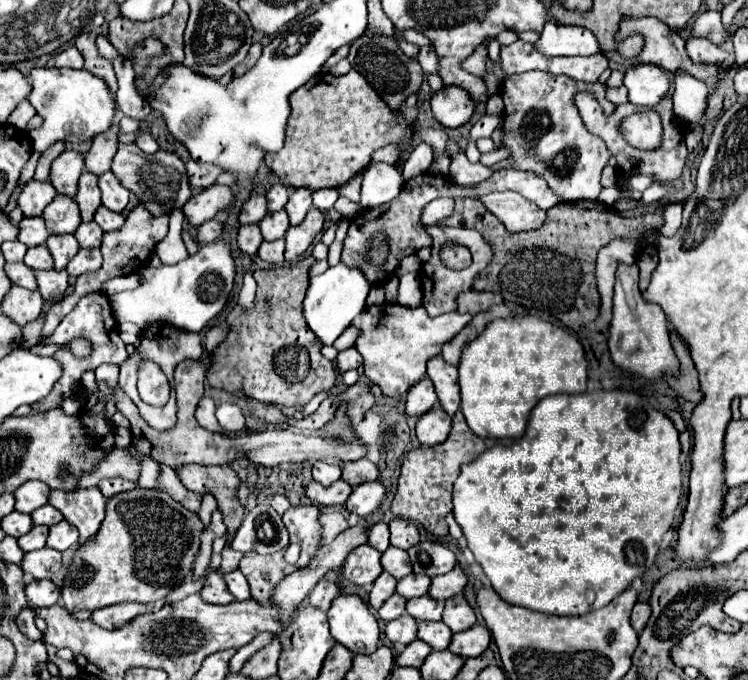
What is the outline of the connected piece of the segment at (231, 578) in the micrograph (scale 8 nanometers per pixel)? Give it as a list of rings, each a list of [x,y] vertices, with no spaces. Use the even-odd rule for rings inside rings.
[[[232,571],[232,573],[224,575],[224,579],[226,579],[226,585],[228,585],[230,593],[236,597],[236,601],[246,601],[246,599],[250,599],[248,581],[246,581],[246,577],[244,577],[240,571]]]

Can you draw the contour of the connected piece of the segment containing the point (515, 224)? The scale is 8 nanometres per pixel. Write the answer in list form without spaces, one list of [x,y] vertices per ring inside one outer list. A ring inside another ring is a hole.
[[[514,191],[504,193],[490,193],[480,199],[490,213],[494,213],[506,229],[512,233],[518,231],[530,231],[534,227],[540,227],[546,219],[546,211],[538,209],[536,203],[520,197]]]

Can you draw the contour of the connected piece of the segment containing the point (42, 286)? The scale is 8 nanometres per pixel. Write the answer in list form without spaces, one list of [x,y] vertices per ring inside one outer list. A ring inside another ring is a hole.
[[[36,271],[38,293],[44,301],[60,301],[68,287],[68,273],[66,271]]]

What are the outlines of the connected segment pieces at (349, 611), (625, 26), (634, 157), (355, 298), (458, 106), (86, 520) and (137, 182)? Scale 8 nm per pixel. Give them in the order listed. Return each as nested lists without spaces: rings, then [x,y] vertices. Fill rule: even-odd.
[[[338,595],[326,611],[332,637],[354,655],[370,655],[380,641],[376,617],[358,595]]]
[[[656,17],[624,19],[624,21],[620,21],[620,27],[618,27],[618,33],[614,35],[614,41],[620,43],[620,41],[624,41],[628,35],[632,35],[632,33],[638,33],[638,35],[644,37],[644,47],[642,47],[642,51],[640,51],[636,57],[632,57],[632,59],[624,59],[624,57],[616,51],[610,53],[603,52],[603,54],[609,60],[626,65],[626,67],[630,67],[630,65],[638,65],[638,63],[654,63],[654,65],[660,65],[662,69],[670,71],[670,73],[674,73],[676,69],[686,69],[688,73],[692,73],[696,79],[702,79],[702,81],[708,81],[708,79],[718,77],[720,67],[718,67],[718,65],[698,65],[698,63],[692,63],[692,61],[688,59],[688,55],[686,55],[684,39],[682,39],[676,31],[672,31],[668,25],[664,25],[660,19],[656,19]]]
[[[664,97],[656,107],[652,107],[652,111],[656,111],[662,117],[662,127],[666,129],[666,141],[662,141],[662,147],[656,151],[640,151],[640,149],[632,149],[630,145],[626,145],[624,141],[612,141],[606,143],[608,149],[612,151],[612,157],[616,159],[616,171],[618,171],[618,189],[620,189],[620,199],[628,199],[630,197],[630,189],[626,185],[626,181],[634,175],[652,175],[658,183],[666,183],[666,181],[674,181],[682,175],[682,169],[686,165],[686,157],[690,155],[690,151],[686,149],[686,123],[682,123],[674,111],[672,111],[672,97]]]
[[[344,263],[328,267],[322,275],[310,279],[310,287],[304,299],[304,319],[308,327],[324,345],[332,345],[338,339],[338,335],[352,323],[352,319],[360,315],[360,311],[364,311],[368,291],[370,283],[360,269],[348,267]]]
[[[444,87],[432,95],[432,113],[442,127],[460,127],[470,121],[474,113],[474,101],[468,91],[460,87]]]
[[[98,487],[78,489],[74,493],[50,491],[50,505],[60,509],[64,519],[80,531],[80,545],[92,539],[104,521],[106,499]]]
[[[122,143],[118,145],[118,151],[114,155],[112,173],[134,195],[134,199],[150,211],[152,217],[160,217],[160,215],[172,213],[174,209],[180,209],[192,195],[186,169],[184,169],[184,161],[172,151],[160,149],[148,155],[140,151],[134,143]]]

